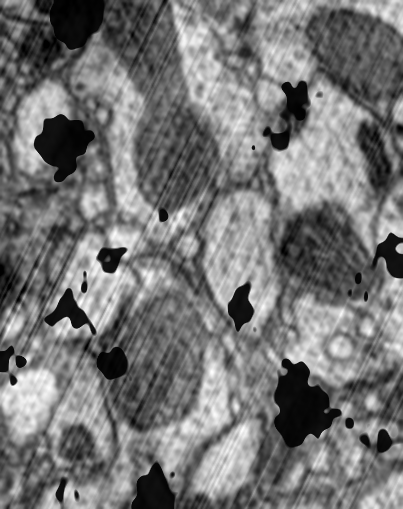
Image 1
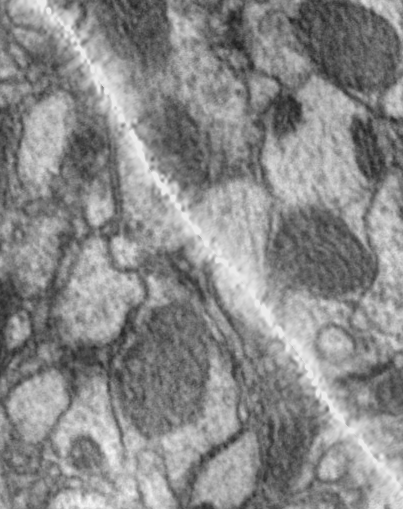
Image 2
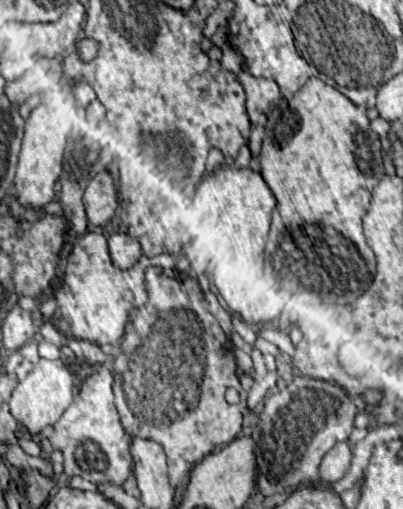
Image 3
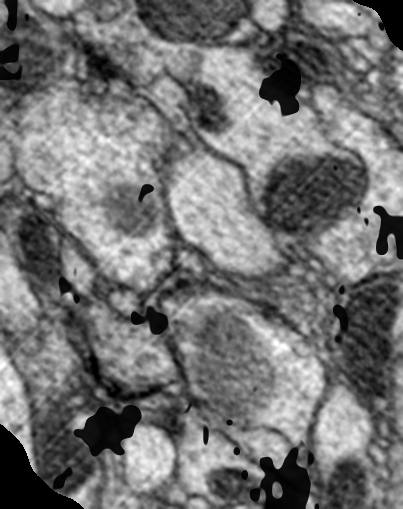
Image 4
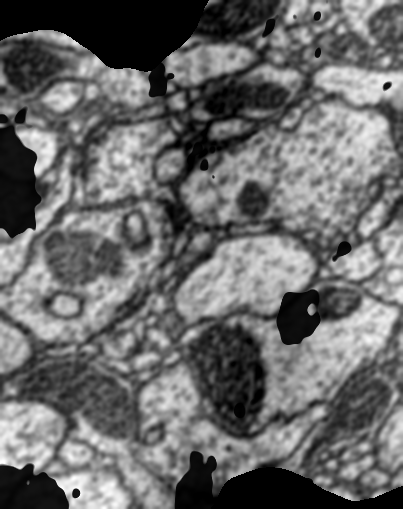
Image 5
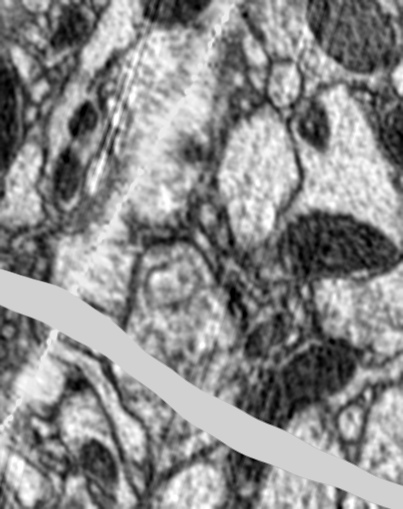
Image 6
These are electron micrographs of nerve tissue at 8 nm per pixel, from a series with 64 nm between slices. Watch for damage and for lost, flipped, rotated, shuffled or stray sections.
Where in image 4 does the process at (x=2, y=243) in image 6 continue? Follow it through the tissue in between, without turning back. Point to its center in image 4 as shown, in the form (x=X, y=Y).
(x=27, y=342)

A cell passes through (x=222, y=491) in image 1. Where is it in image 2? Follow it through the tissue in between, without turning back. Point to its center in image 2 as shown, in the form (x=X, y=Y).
(x=229, y=479)

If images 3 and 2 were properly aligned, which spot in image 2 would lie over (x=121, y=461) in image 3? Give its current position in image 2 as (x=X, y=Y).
(x=120, y=463)

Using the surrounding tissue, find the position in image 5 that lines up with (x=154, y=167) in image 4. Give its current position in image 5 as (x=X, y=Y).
(x=298, y=230)

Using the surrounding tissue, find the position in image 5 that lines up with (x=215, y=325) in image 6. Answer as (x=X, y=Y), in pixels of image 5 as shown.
(x=112, y=293)

